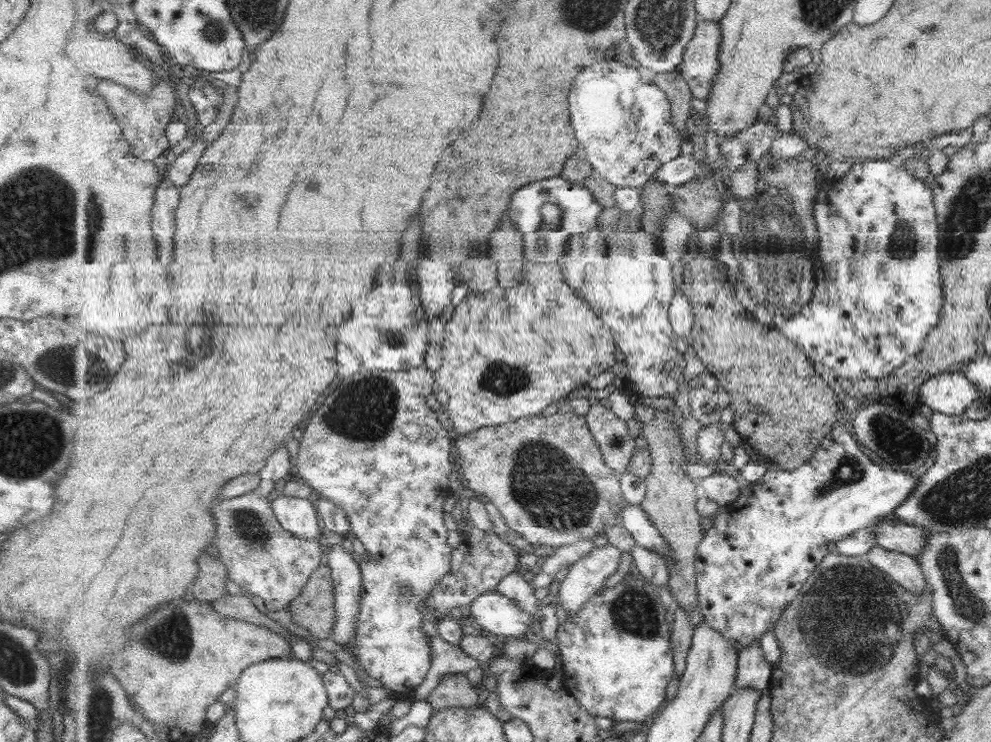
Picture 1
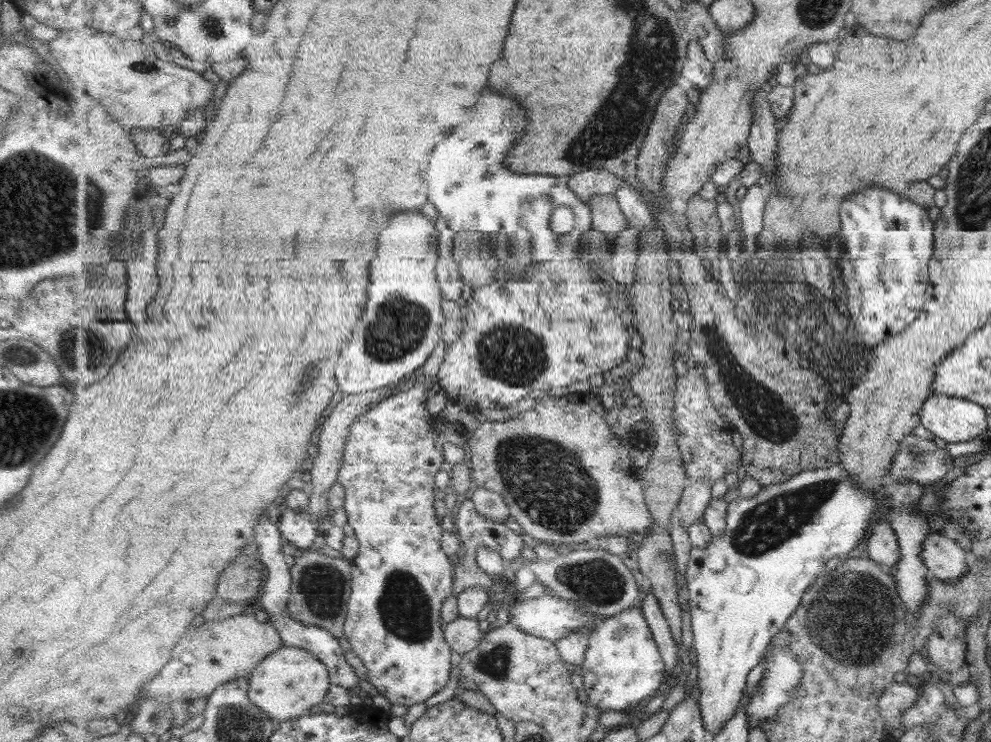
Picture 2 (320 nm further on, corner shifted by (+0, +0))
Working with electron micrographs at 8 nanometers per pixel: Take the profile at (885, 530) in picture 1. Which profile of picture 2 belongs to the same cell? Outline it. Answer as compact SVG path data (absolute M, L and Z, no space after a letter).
M930 532L922 542L922 563L929 576L937 580L953 582L961 578L969 569L968 554L952 539L941 532Z

